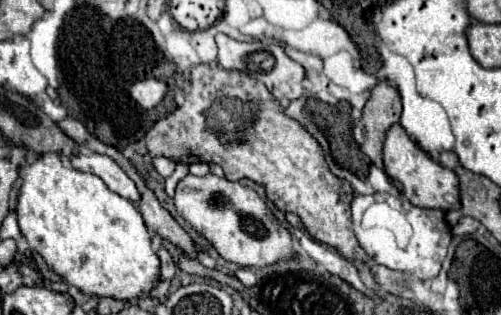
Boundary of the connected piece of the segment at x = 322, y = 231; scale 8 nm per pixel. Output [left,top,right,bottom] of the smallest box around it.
[146,64,404,288]

